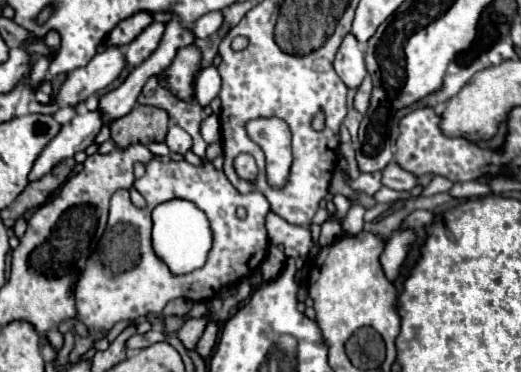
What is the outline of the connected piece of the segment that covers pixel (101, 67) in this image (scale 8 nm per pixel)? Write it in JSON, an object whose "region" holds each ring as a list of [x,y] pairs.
{"region":[[[110,46],[104,52],[98,52],[86,66],[70,72],[66,82],[62,84],[58,96],[54,98],[54,102],[40,104],[40,102],[32,100],[30,112],[54,114],[60,108],[78,106],[78,104],[86,102],[96,90],[102,90],[108,84],[112,84],[124,66],[126,66],[126,60],[124,60],[122,50]]]}

